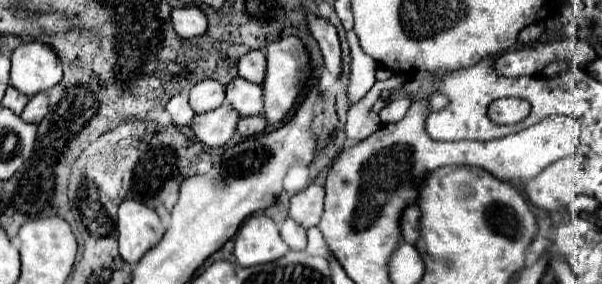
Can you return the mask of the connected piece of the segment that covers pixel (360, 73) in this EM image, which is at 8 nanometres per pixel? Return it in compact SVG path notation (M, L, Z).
M350 30L346 32L348 44L350 44L350 82L348 82L348 90L346 90L346 98L350 104L356 104L358 100L362 100L366 96L366 92L374 86L376 78L376 60L370 58L368 54L362 52L360 44L358 44L358 36Z

